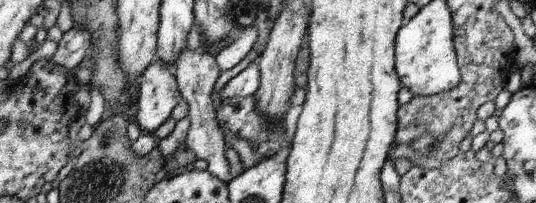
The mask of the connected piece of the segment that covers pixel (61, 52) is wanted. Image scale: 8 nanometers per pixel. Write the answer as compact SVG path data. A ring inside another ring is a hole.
M74 25L71 30L63 34L62 40L58 42L58 49L54 52L52 64L58 64L64 69L76 69L81 64L85 64L90 47L89 41L89 32Z

